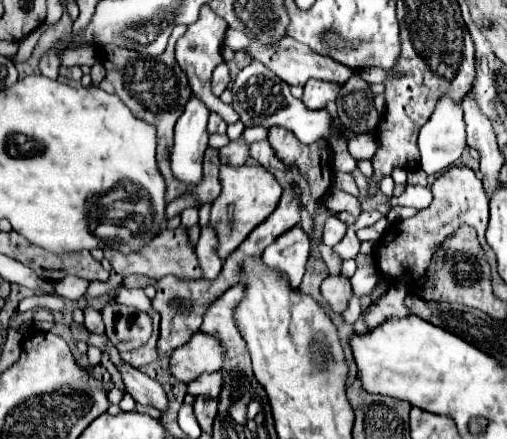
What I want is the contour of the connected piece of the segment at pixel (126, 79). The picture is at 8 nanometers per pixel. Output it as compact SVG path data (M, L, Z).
M185 25L175 27L175 31L169 37L169 45L167 45L165 53L159 55L159 59L143 59L143 55L133 53L133 51L123 51L119 47L101 49L105 59L115 63L117 69L107 71L107 77L103 79L103 83L99 87L103 87L107 93L119 95L119 99L131 109L131 113L135 113L139 119L157 127L157 163L159 163L159 169L161 169L161 173L167 181L167 195L165 195L167 203L171 203L179 195L189 193L189 189L185 189L183 181L179 181L171 173L171 167L169 167L169 155L171 155L171 147L173 147L173 129L175 129L175 123L177 123L179 115L183 113L183 107L185 107L187 99L191 97L187 77L179 69L179 65L175 61L175 55L173 55L173 47L175 47L177 39L185 33L185 29L187 29Z

